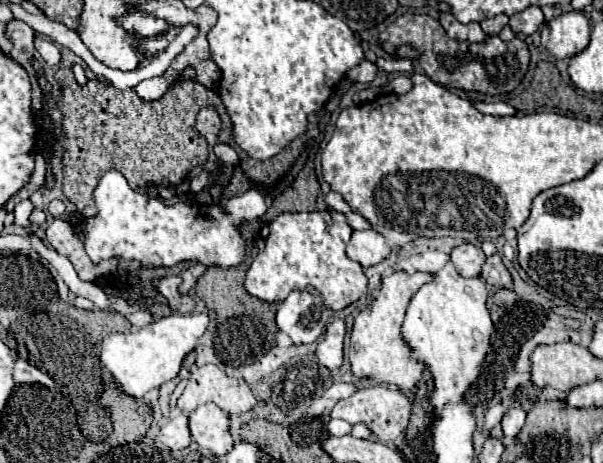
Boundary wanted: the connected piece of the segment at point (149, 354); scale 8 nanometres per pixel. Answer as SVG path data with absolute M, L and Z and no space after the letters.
M173 314L155 320L143 330L129 334L109 334L101 342L101 368L113 376L123 394L141 398L145 392L159 388L163 382L169 382L179 374L181 362L195 348L197 338L205 334L207 326L207 314Z

